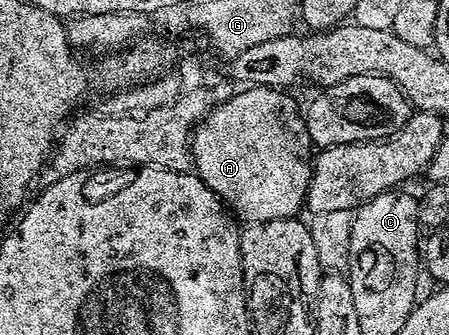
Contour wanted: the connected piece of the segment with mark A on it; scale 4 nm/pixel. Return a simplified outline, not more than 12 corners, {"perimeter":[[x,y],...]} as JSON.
{"perimeter":[[240,89],[190,140],[241,224],[299,216],[314,144],[291,94]]}

